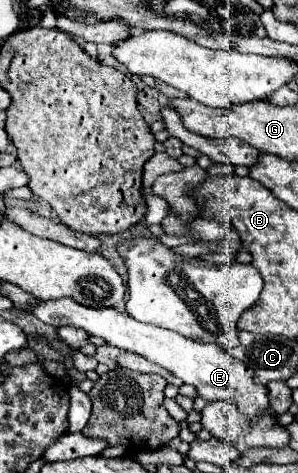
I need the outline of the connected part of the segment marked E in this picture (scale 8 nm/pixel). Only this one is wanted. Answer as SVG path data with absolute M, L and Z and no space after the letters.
M69 298L61 300L47 300L39 302L33 308L33 314L43 320L45 324L51 324L55 328L61 326L75 326L85 330L89 336L99 336L107 344L117 346L121 350L133 352L137 356L143 356L145 360L159 364L173 372L177 378L181 378L185 384L191 384L197 388L199 396L207 402L213 400L233 400L239 406L239 412L247 418L259 418L259 416L271 416L277 420L277 412L269 406L269 390L263 384L253 382L253 368L245 366L241 360L229 356L225 350L221 350L217 344L205 344L191 338L185 338L173 330L159 328L155 324L143 324L133 320L129 314L117 310L117 308L87 308L81 306Z

